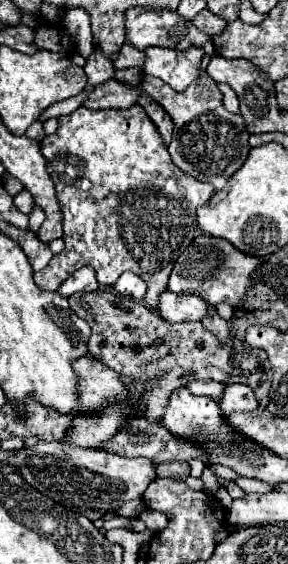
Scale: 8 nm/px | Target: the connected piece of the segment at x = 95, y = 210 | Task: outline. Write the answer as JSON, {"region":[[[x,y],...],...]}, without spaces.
{"region":[[[137,104],[137,106],[131,106],[131,108],[117,110],[117,109],[107,109],[107,110],[87,110],[87,108],[79,108],[75,110],[73,114],[69,116],[61,116],[59,118],[59,128],[55,134],[51,136],[45,136],[43,142],[41,142],[41,152],[43,156],[47,158],[47,172],[49,176],[53,178],[55,182],[55,188],[57,188],[57,198],[59,198],[59,204],[61,204],[61,212],[63,212],[63,240],[65,240],[65,250],[55,254],[51,258],[51,262],[35,272],[35,284],[41,288],[41,290],[51,290],[55,292],[57,286],[69,276],[73,274],[77,268],[81,266],[93,266],[95,272],[97,272],[97,280],[101,286],[113,286],[113,282],[125,272],[125,270],[131,270],[135,272],[137,276],[141,276],[145,282],[147,282],[147,304],[151,308],[157,308],[157,302],[159,302],[159,294],[163,290],[167,290],[167,280],[169,280],[169,274],[173,270],[173,262],[177,260],[177,256],[191,244],[191,240],[195,238],[195,226],[197,226],[197,220],[195,220],[195,210],[197,206],[205,204],[211,196],[213,196],[213,186],[209,184],[201,184],[197,180],[193,180],[189,174],[181,172],[173,162],[171,162],[171,156],[167,152],[167,146],[161,142],[161,136],[157,134],[157,128],[153,126],[153,122],[149,120],[145,110]]]}

